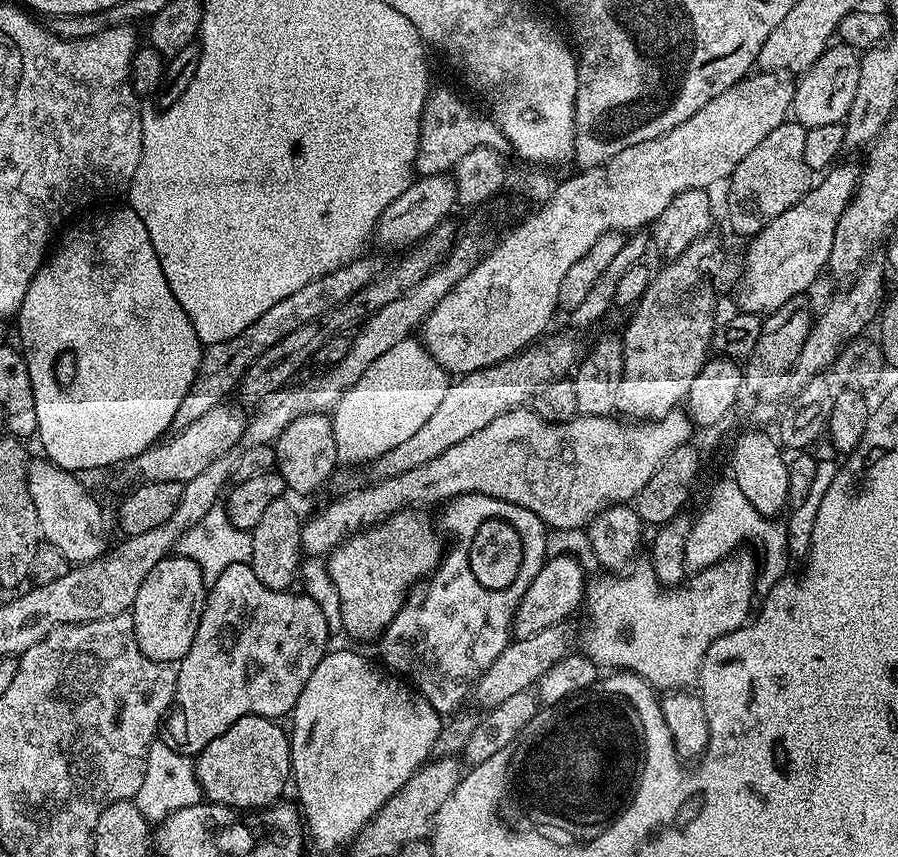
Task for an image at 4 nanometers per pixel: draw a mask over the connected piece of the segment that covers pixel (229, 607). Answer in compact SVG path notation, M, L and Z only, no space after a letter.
M251 563L226 567L222 574L207 589L204 597L202 618L198 622L198 634L187 654L181 658L176 668L176 692L166 717L167 743L177 752L197 757L200 751L214 738L218 738L238 718L243 716L287 717L298 702L298 694L310 682L314 666L322 662L329 651L330 633L326 626L326 614L318 610L314 598L289 590L270 590L258 582Z

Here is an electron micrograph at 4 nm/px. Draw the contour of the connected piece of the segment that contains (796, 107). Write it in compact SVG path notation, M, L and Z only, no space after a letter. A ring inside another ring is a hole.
M836 42L827 48L795 81L790 112L796 123L807 129L843 124L858 91L859 69L860 56L848 44Z

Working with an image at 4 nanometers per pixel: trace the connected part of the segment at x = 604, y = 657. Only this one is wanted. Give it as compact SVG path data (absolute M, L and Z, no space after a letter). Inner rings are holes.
M737 550L714 566L703 568L683 586L661 584L651 566L633 567L627 574L600 574L602 576L597 580L589 579L582 605L582 612L588 615L588 625L580 636L579 651L589 656L597 669L637 672L657 690L691 689L697 683L706 650L710 650L718 638L743 628L753 615L752 599L756 596L756 580L758 584L758 560L744 551L748 550Z

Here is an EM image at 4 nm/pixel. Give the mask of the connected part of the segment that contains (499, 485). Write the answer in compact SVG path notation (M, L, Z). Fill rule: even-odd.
M531 407L515 408L512 412L494 418L494 422L478 430L478 434L470 434L470 438L458 442L458 446L450 446L450 450L438 454L438 458L422 466L414 466L414 470L406 470L406 474L379 479L373 488L344 496L322 509L317 516L312 516L309 520L307 517L300 530L300 547L305 557L324 558L348 537L381 524L396 512L411 509L413 506L424 506L420 504L439 505L468 492L517 504L519 508L533 512L552 530L583 529L605 508L635 501L642 486L646 486L646 482L654 478L662 462L666 462L666 458L670 458L670 454L674 454L678 446L693 439L692 431L692 417L684 410L666 414L661 420L647 422L625 422L612 416L578 415L575 420L552 424L544 421Z

